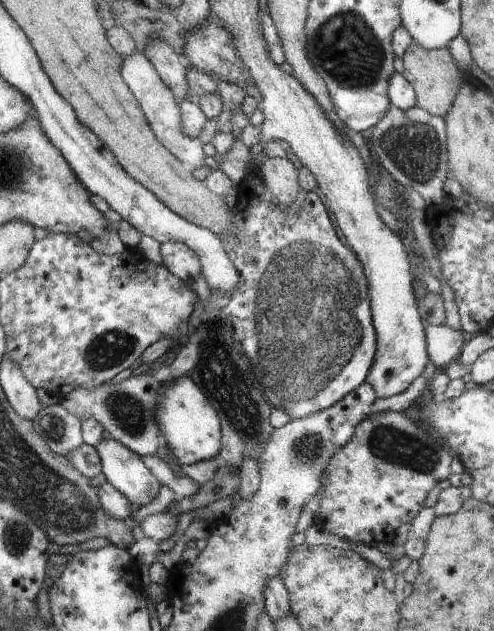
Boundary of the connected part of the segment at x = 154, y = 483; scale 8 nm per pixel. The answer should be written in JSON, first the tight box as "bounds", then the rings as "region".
{"bounds":[96,436,162,505],"region":[[[112,436],[110,439],[102,437],[96,449],[103,461],[104,476],[130,497],[133,504],[148,505],[160,495],[162,483],[144,463],[143,455]]]}

